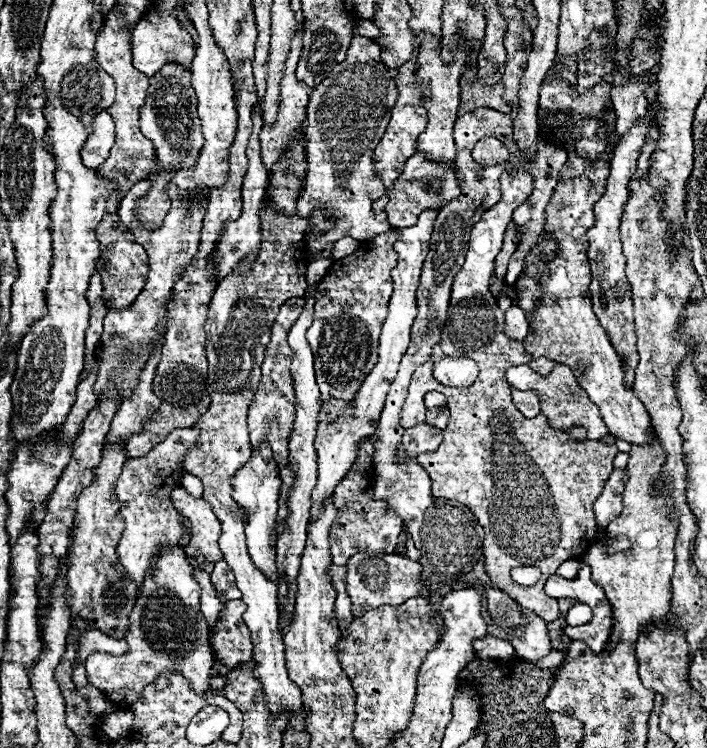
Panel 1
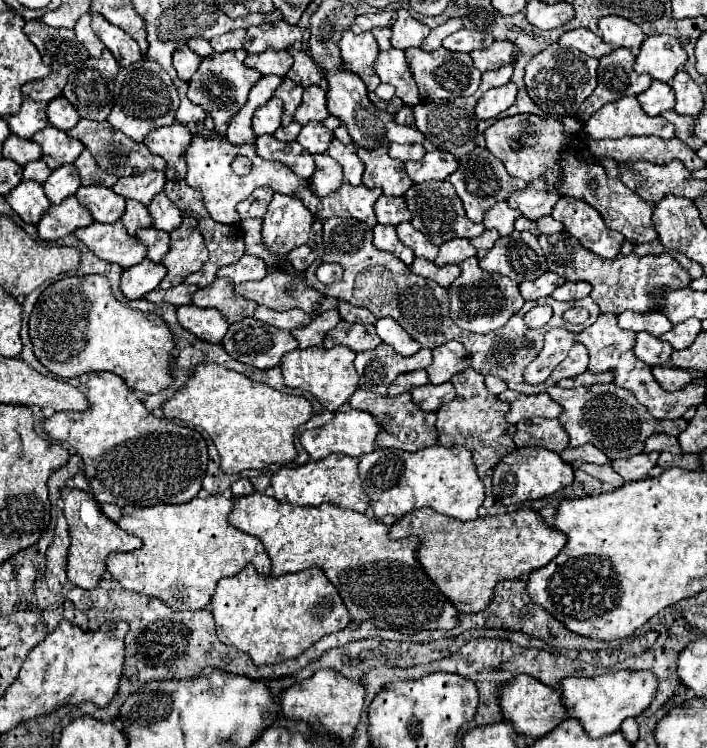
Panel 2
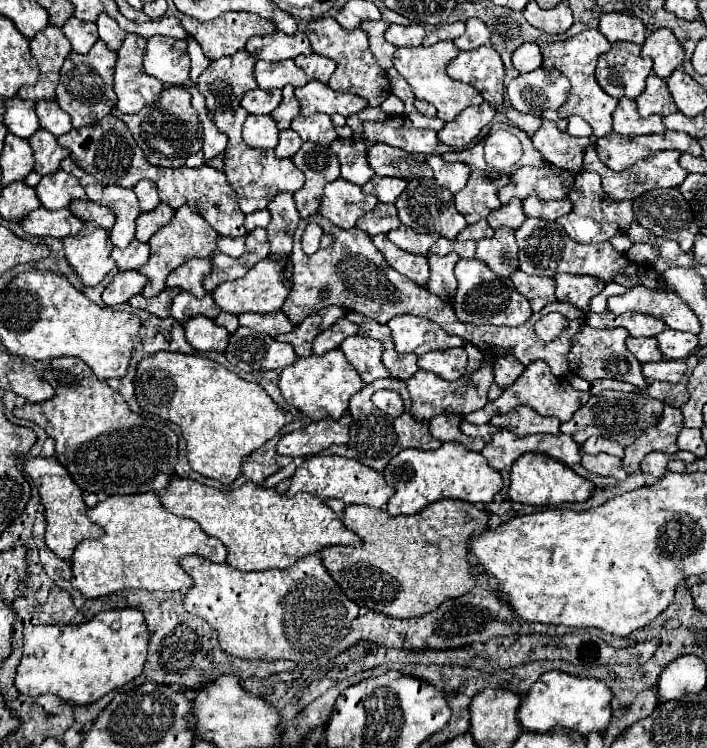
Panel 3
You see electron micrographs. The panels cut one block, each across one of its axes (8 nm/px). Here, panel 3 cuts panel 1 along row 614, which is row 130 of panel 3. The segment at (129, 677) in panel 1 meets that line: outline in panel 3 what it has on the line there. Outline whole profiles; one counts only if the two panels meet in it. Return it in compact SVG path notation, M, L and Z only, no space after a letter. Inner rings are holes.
M170 86L162 90L162 96L154 104L142 108L138 114L122 114L116 110L114 116L126 122L136 144L142 148L150 164L164 168L180 168L190 154L202 148L202 124L198 112L190 104L190 98L192 96L184 86Z

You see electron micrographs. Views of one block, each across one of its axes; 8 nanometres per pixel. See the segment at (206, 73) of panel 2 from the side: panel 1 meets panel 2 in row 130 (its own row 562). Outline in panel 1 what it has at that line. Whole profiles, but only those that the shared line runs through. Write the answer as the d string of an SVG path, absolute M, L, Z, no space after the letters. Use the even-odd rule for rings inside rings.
M224 560L222 562L216 562L216 568L212 572L212 586L216 588L216 594L224 602L240 600L242 598L242 592L238 590L236 580L234 580L234 572L230 570L230 566Z

